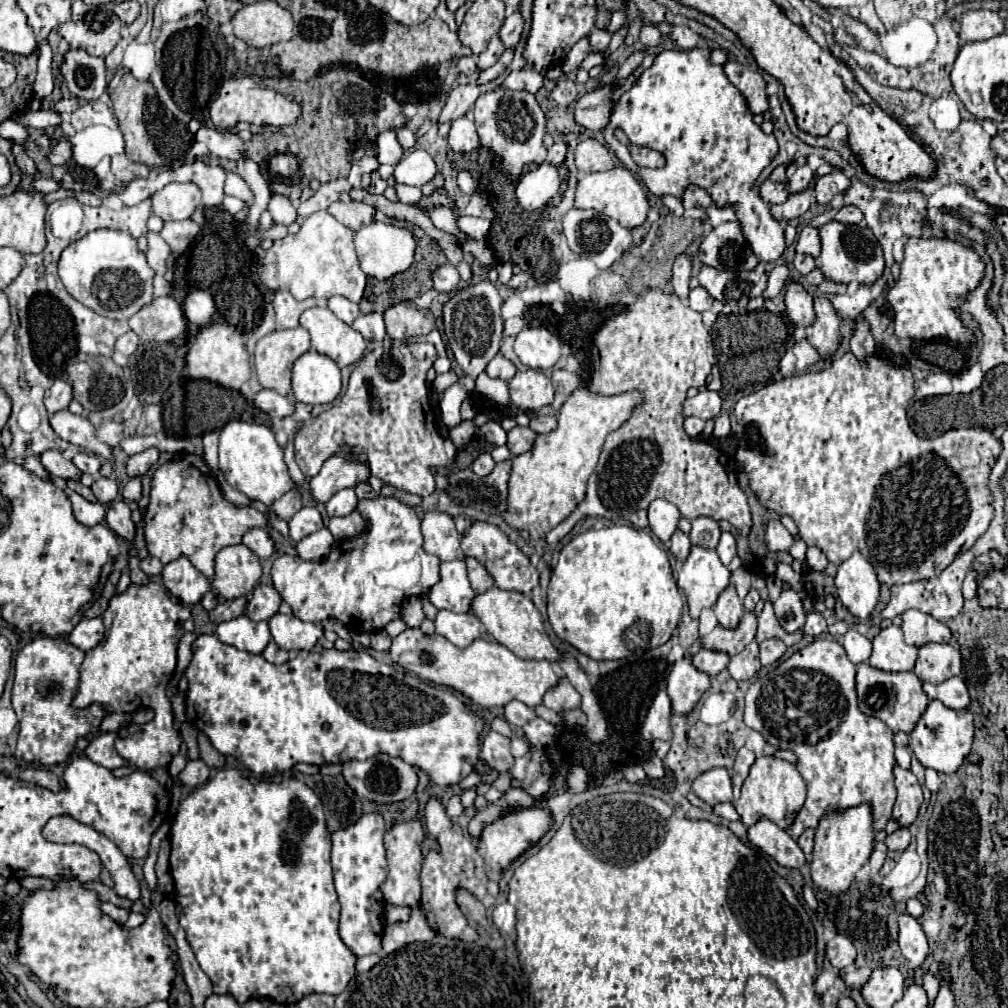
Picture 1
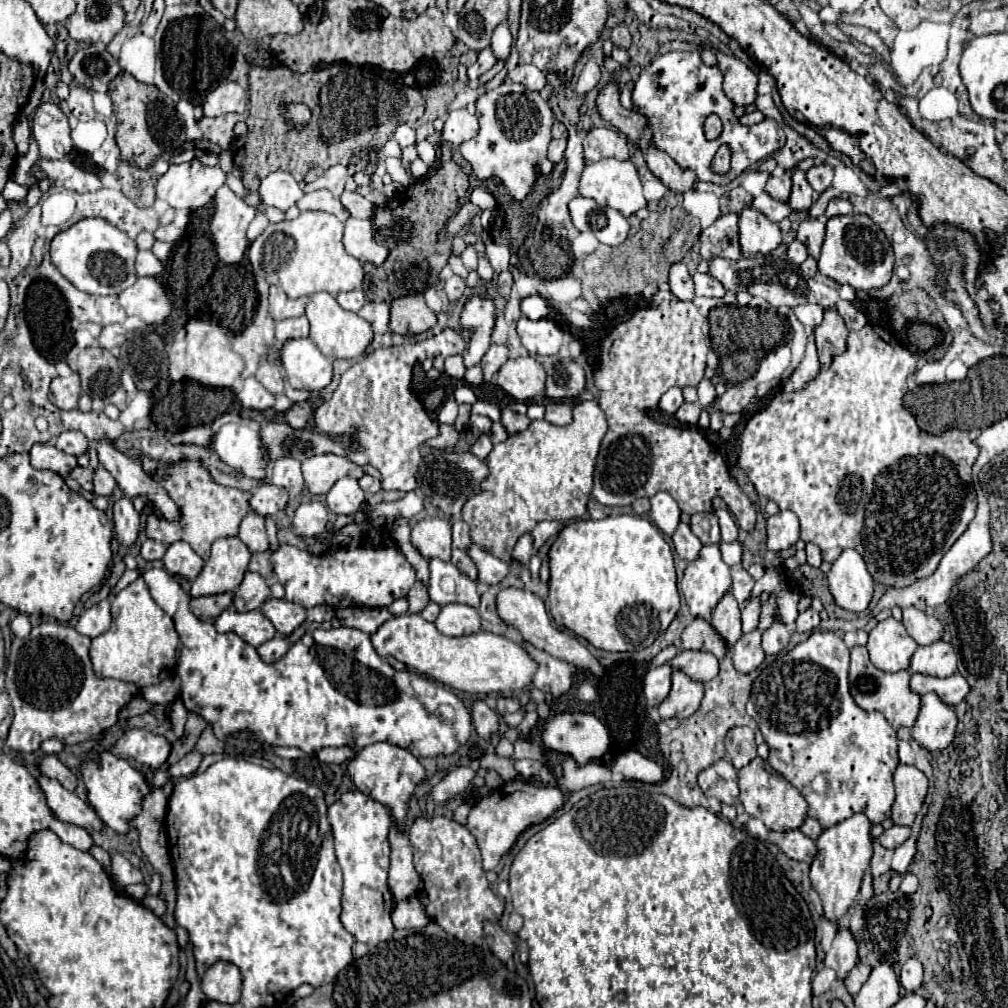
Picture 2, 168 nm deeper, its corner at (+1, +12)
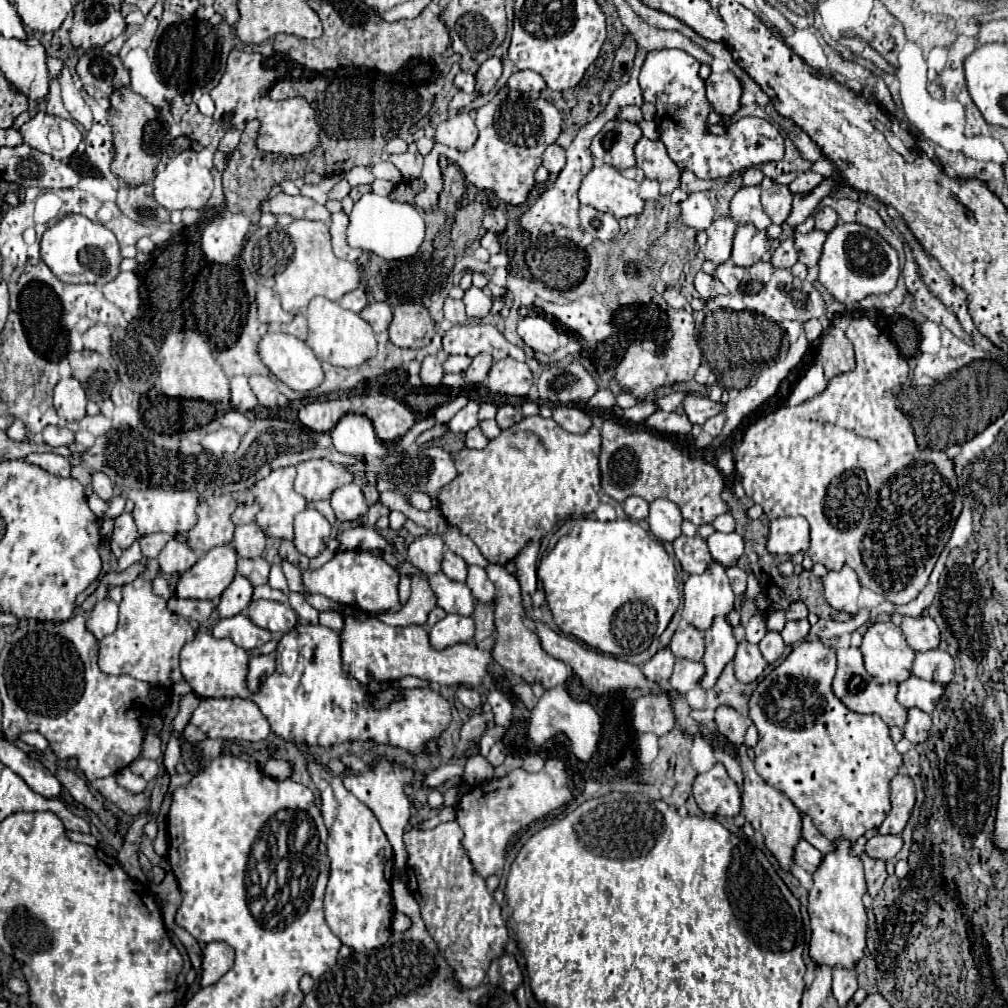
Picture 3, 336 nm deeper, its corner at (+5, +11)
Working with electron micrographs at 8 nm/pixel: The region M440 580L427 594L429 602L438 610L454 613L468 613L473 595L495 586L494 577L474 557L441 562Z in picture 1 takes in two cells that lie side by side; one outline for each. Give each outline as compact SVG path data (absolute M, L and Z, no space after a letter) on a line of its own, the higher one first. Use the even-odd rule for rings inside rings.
M465 557L441 562L440 580L427 596L438 610L468 613L475 594L467 575Z
M474 557L465 558L467 565L467 575L468 580L470 580L472 589L474 589L475 594L480 594L481 592L491 589L495 586L495 579L490 575L486 566L484 566L478 559Z

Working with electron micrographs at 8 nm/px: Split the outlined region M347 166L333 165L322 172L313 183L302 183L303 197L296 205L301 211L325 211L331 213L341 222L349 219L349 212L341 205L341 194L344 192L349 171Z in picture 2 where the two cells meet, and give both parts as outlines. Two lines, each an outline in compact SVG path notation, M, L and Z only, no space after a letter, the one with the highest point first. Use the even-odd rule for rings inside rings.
M341 164L329 167L313 183L301 184L304 194L317 190L327 190L336 198L341 198L341 194L344 192L345 182L350 177L347 169L347 166Z
M317 190L306 193L296 203L301 211L325 211L331 213L341 222L349 219L349 212L341 205L340 198L336 198L327 190Z

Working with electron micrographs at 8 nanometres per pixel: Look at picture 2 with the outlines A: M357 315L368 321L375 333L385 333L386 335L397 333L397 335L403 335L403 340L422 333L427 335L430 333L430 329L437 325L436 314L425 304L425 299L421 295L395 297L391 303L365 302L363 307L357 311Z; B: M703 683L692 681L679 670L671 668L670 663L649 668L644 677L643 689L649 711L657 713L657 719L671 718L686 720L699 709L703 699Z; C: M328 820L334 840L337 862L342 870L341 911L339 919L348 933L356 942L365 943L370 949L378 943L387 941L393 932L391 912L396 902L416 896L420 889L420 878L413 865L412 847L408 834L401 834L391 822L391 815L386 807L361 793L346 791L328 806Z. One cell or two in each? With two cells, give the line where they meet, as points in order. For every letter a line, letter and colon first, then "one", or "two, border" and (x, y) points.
A: two, border (390, 303), (389, 318), (390, 332)
B: two, border (674, 670), (670, 676), (671, 686), (669, 692), (653, 711)
C: two, border (393, 825), (389, 829), (387, 836), (389, 844), (387, 885), (395, 902)

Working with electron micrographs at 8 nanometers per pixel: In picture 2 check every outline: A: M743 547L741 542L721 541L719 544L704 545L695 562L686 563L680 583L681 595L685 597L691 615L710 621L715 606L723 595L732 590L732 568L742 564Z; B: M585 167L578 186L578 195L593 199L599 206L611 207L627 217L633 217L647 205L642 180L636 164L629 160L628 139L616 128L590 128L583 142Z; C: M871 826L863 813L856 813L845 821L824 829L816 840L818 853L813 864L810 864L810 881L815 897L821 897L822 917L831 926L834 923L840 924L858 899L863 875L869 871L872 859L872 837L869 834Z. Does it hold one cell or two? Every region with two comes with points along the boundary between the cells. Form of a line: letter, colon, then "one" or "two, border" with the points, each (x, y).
A: two, border (719, 544), (720, 556), (731, 568)
B: two, border (628, 160), (606, 157), (586, 163)
C: one

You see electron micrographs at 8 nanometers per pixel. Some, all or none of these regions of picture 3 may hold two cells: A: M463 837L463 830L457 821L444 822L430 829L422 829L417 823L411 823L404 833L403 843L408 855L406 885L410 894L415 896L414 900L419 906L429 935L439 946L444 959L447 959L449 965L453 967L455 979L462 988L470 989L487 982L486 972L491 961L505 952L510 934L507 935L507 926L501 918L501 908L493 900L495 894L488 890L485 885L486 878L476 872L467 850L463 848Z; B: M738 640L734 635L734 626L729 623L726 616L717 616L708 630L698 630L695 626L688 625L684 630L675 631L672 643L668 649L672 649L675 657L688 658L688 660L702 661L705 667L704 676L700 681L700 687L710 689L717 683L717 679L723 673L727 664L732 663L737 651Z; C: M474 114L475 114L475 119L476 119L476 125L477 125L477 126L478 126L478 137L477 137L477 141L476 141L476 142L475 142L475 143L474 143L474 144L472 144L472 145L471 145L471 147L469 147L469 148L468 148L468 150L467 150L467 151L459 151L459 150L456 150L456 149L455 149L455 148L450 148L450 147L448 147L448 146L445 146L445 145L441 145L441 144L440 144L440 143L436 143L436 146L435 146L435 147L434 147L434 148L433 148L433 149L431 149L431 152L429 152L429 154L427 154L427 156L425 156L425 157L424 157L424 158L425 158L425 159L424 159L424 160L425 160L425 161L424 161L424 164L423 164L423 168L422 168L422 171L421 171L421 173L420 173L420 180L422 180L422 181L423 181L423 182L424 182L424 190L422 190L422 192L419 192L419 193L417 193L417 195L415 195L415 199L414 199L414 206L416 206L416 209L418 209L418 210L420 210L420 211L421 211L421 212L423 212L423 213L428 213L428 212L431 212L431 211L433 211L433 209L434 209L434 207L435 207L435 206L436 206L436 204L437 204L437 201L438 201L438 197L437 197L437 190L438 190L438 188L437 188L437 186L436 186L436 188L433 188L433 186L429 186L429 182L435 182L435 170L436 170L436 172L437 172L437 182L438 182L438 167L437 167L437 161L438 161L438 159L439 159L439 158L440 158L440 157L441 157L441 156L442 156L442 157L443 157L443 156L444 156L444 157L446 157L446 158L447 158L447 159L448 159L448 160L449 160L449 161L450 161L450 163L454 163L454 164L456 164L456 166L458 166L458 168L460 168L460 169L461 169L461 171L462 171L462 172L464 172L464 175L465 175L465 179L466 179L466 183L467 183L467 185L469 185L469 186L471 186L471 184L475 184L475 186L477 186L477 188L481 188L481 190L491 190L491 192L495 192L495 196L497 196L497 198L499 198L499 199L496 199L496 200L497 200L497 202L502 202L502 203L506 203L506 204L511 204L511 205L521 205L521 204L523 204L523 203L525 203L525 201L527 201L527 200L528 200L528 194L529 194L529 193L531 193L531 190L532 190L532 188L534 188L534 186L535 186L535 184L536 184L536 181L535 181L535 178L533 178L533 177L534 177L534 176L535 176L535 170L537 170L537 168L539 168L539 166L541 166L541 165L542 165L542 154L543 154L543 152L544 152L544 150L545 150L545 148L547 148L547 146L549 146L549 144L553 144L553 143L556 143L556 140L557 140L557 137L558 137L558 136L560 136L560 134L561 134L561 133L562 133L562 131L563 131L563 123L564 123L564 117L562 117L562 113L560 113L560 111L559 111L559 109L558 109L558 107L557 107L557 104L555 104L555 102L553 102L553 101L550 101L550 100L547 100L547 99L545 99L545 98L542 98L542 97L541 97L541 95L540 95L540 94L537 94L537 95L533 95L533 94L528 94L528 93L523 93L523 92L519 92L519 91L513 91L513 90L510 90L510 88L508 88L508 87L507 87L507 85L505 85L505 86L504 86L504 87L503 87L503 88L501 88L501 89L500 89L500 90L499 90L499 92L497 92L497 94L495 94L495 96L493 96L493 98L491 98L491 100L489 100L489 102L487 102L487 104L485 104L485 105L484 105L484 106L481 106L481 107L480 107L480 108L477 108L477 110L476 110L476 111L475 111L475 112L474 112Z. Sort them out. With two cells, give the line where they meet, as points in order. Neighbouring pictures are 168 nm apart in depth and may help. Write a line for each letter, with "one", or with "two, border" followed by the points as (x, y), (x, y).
A: one
B: two, border (703, 631), (704, 652), (702, 660)
C: one

